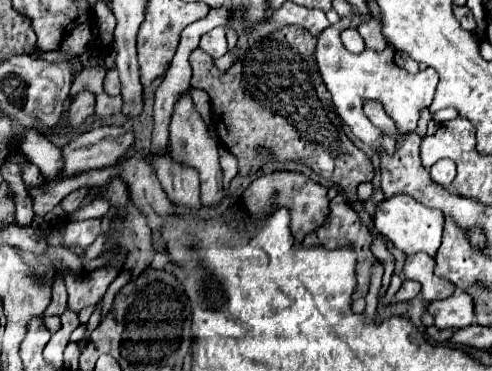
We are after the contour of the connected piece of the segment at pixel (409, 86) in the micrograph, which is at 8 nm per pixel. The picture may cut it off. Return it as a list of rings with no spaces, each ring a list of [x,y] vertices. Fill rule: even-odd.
[[[340,19],[336,25],[330,25],[328,29],[324,29],[318,35],[318,45],[316,45],[318,69],[322,73],[322,79],[324,79],[326,87],[328,87],[328,91],[332,93],[338,115],[352,129],[352,133],[358,139],[362,139],[368,147],[372,147],[374,151],[376,149],[386,149],[388,153],[392,153],[394,151],[394,139],[384,137],[382,133],[378,133],[378,129],[364,115],[362,103],[366,99],[380,101],[384,105],[384,111],[398,125],[400,133],[408,133],[408,131],[416,129],[420,109],[428,107],[432,103],[440,77],[438,77],[436,69],[428,69],[424,73],[410,75],[402,67],[396,67],[394,65],[394,51],[396,49],[392,45],[388,45],[388,49],[384,49],[382,53],[366,49],[360,55],[354,55],[354,53],[346,51],[342,41],[340,41],[340,31],[348,29],[348,27],[354,27],[354,25],[358,25],[356,19],[352,19],[352,21],[350,19]]]

